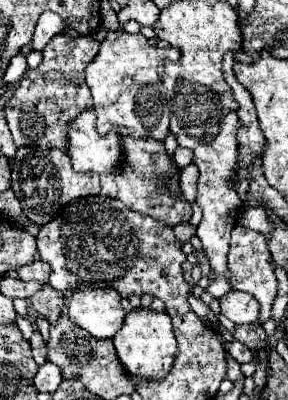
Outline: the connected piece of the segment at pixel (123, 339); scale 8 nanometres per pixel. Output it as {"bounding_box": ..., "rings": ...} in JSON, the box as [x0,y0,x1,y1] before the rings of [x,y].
{"bounding_box":[112,308,176,380],"rings":[[[132,308],[126,318],[122,328],[116,332],[112,338],[116,346],[116,354],[124,366],[124,370],[132,376],[148,378],[148,380],[162,380],[176,354],[176,338],[172,332],[172,322],[166,312],[156,312],[152,308]]]}

